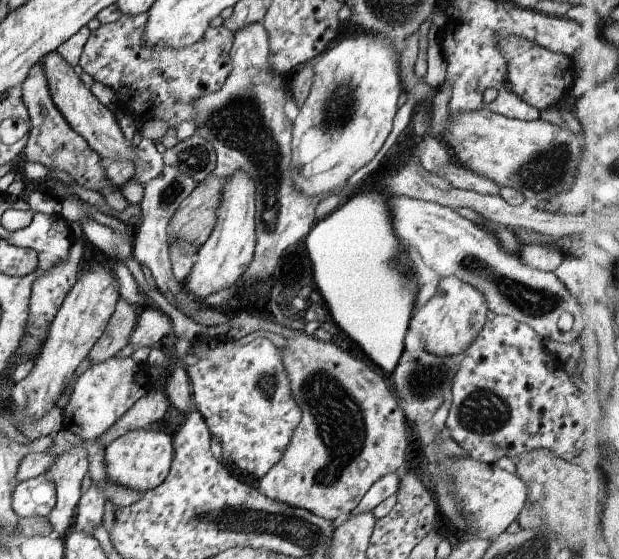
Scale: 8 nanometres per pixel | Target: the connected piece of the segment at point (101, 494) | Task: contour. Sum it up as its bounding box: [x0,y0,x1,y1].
[74,478,145,532]

